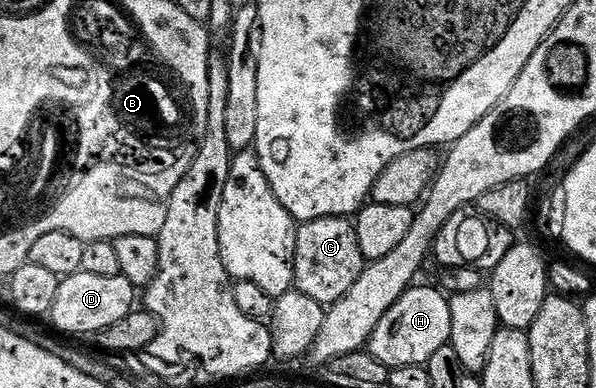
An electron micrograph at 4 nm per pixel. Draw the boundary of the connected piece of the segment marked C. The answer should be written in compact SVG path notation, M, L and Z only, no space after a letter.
M322 216L322 224L308 220L297 229L296 255L292 263L294 279L306 295L329 306L361 278L368 261L360 250L360 238L356 234L356 223L353 219Z

